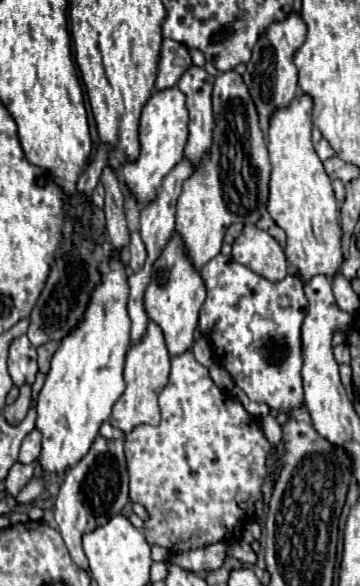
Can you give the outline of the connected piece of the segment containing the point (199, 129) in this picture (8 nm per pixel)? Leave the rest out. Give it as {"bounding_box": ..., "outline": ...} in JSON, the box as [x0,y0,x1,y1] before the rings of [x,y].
{"bounding_box":[177,64,213,166],"outline":[[[191,64],[177,82],[177,88],[187,96],[189,110],[189,142],[185,146],[185,156],[197,166],[213,142],[213,76],[203,68]]]}

